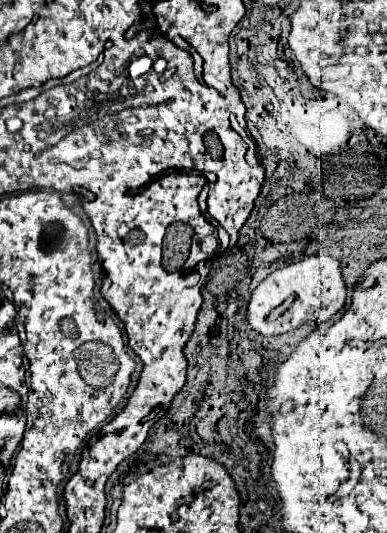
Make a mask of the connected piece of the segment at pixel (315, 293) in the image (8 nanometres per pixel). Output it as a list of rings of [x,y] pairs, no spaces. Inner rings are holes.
[[[326,254],[308,256],[300,262],[274,270],[254,292],[248,304],[250,326],[264,336],[278,336],[306,322],[326,322],[346,304],[346,282],[340,262]]]

